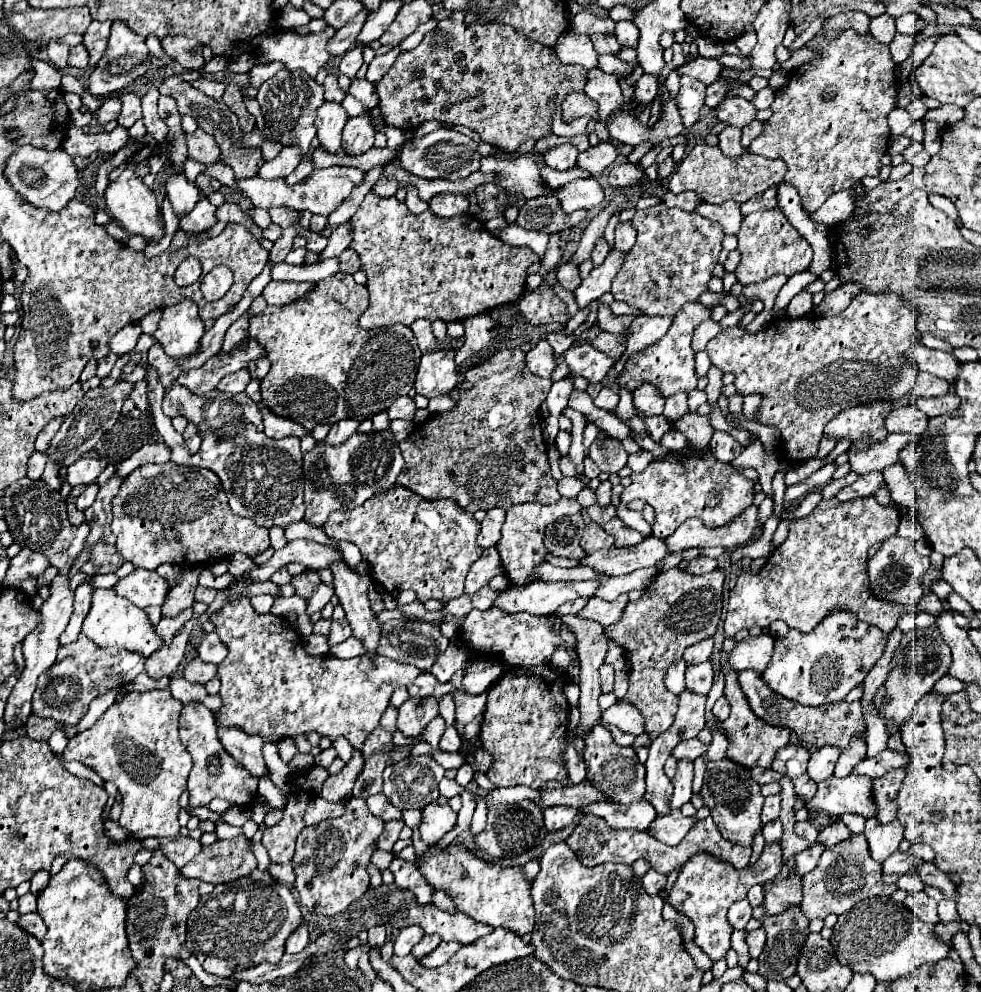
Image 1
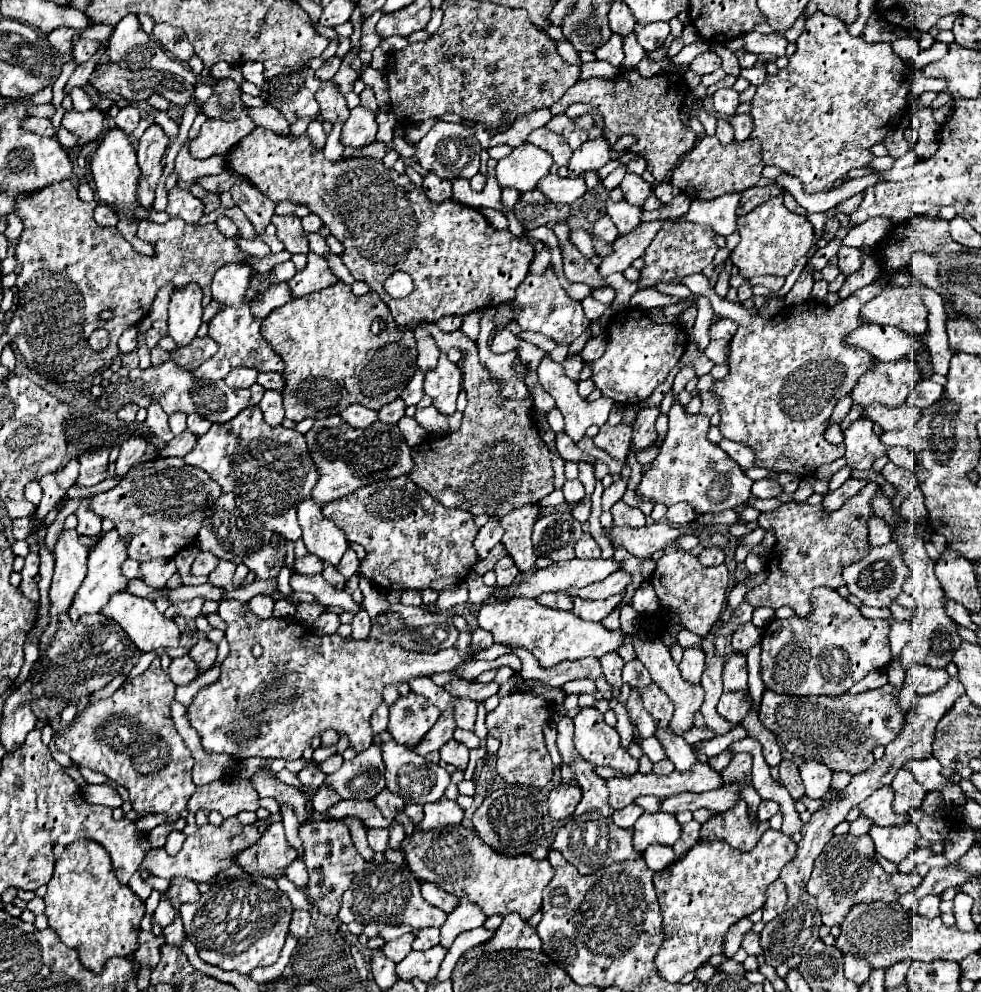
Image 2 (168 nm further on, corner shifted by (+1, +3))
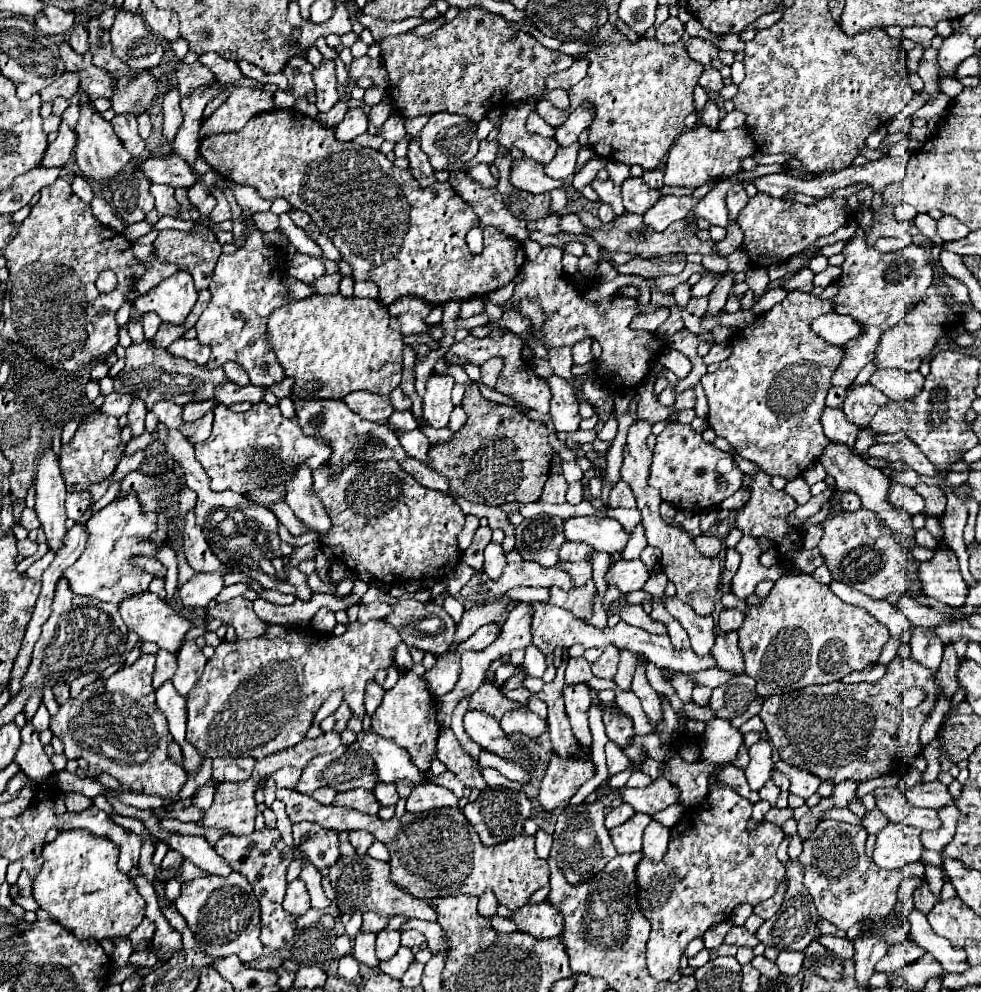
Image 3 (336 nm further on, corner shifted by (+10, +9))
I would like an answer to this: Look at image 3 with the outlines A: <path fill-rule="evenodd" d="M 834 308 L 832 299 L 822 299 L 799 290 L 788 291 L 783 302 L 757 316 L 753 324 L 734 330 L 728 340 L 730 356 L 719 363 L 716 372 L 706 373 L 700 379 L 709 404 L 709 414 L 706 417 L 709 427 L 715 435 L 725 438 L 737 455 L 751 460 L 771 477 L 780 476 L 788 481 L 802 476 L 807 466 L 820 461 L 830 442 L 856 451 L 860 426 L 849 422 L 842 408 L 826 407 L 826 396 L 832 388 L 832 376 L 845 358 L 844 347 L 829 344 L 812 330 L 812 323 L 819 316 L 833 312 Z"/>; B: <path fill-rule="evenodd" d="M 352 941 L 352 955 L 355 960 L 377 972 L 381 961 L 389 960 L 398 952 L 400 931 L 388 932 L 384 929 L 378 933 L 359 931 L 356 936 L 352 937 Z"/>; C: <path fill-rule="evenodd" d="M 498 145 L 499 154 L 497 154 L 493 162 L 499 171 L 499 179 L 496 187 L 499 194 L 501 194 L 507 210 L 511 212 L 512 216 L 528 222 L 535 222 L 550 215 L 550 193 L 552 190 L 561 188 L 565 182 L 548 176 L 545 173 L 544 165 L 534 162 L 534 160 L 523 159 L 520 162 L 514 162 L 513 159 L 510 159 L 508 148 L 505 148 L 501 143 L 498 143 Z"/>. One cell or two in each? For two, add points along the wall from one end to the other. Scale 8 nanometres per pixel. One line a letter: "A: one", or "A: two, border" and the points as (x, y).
A: two, border (825, 406), (820, 416), (820, 423), (824, 435), (830, 441)
B: two, border (376, 933), (375, 953), (382, 960)
C: two, border (514, 162), (509, 171), (509, 180), (516, 187), (530, 193), (549, 193)

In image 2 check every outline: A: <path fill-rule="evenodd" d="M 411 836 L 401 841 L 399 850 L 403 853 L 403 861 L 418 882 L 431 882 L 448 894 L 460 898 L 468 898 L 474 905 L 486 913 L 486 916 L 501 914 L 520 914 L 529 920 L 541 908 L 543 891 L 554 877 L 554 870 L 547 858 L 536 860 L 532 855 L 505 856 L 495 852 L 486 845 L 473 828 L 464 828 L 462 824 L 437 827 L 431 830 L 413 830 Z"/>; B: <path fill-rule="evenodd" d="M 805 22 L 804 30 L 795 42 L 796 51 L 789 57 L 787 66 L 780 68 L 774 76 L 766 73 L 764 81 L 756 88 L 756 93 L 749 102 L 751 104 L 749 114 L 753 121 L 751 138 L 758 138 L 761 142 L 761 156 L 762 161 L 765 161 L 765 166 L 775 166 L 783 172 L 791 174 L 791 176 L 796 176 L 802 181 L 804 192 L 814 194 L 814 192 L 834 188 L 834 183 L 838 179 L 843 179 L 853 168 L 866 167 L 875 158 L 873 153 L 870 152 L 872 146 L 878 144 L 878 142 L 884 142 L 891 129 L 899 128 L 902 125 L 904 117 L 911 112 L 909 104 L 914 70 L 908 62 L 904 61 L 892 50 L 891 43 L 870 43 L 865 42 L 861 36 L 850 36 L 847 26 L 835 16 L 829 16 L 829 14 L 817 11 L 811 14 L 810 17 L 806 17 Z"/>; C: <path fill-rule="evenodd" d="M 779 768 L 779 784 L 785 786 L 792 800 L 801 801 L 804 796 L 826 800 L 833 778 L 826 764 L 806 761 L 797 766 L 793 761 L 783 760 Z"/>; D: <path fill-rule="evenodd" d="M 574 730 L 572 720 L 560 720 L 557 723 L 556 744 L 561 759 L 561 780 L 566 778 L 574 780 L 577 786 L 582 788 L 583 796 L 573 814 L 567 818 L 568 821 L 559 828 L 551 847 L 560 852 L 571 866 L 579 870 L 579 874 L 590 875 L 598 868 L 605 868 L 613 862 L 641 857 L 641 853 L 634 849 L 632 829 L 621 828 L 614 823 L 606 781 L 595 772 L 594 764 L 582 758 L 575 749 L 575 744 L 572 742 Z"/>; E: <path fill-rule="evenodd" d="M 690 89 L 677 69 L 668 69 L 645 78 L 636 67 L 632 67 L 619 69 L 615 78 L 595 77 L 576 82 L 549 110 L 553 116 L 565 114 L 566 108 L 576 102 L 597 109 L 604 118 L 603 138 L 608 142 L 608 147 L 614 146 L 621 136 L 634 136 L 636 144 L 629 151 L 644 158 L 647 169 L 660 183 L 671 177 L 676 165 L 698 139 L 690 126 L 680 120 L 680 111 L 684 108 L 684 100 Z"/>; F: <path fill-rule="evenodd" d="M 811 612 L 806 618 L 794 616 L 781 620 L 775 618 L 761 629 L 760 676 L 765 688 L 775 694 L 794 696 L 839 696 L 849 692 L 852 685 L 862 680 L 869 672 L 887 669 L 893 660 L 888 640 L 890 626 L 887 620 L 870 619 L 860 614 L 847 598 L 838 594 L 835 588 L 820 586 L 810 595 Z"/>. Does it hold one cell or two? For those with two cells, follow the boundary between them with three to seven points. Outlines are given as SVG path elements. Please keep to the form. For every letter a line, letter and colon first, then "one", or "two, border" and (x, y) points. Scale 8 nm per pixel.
A: one
B: one
C: two, border (798, 766), (798, 776), (802, 782), (805, 795)
D: one
E: one
F: one

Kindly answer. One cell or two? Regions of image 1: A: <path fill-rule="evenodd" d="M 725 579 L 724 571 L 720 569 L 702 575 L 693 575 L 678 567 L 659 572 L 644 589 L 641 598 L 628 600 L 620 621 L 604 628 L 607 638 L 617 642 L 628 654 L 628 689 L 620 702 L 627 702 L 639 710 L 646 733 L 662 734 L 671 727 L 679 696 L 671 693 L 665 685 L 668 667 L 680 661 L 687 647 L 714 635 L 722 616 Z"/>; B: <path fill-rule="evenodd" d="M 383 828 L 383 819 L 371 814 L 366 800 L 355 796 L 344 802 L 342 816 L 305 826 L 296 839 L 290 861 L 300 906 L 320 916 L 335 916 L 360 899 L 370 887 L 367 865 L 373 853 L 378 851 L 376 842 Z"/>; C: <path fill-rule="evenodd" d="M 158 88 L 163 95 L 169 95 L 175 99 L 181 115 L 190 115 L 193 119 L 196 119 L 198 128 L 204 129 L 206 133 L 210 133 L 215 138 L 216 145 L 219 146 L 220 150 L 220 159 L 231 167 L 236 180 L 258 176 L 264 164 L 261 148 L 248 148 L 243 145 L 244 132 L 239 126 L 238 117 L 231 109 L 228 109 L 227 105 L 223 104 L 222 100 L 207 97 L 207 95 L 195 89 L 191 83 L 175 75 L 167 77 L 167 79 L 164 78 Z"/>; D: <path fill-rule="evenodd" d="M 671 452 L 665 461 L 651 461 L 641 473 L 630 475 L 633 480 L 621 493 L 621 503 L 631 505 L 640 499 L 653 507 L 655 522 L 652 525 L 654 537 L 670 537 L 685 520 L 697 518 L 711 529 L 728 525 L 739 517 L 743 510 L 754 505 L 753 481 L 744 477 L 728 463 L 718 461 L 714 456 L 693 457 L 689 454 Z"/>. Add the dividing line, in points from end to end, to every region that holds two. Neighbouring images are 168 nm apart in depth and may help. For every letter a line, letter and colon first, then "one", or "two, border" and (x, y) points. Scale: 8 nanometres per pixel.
A: one
B: one
C: one
D: one

